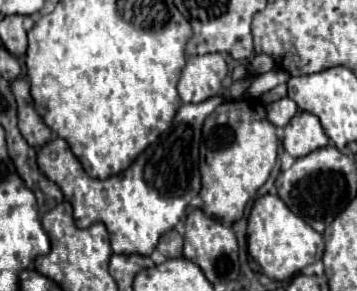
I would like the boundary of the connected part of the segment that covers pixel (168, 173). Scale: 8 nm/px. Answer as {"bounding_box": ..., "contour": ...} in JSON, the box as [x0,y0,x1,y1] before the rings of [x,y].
{"bounding_box":[38,95,224,255],"contour":[[[218,95],[196,105],[182,105],[172,121],[172,129],[162,133],[154,145],[150,145],[142,155],[138,155],[138,159],[124,171],[124,177],[114,175],[106,181],[88,177],[80,161],[70,151],[68,143],[60,137],[52,139],[38,151],[38,165],[44,175],[62,189],[66,201],[72,203],[74,221],[78,227],[84,229],[100,221],[110,233],[114,253],[150,255],[156,249],[160,235],[174,229],[174,225],[184,215],[186,205],[200,191],[200,129],[204,119],[222,101],[224,97]]]}

